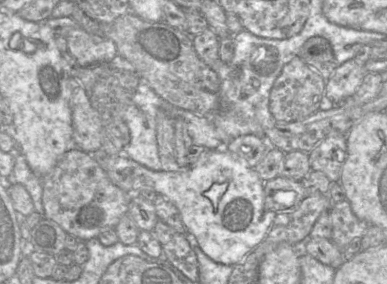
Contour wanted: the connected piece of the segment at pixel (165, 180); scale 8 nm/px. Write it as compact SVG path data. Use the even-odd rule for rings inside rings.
M224 149L207 151L196 165L174 172L149 170L126 155L111 156L103 152L91 155L97 158L110 181L128 195L136 195L140 189L152 189L170 201L178 209L187 232L196 238L201 250L216 263L235 266L242 262L265 238L277 215L264 207L264 181L257 172L240 157Z

